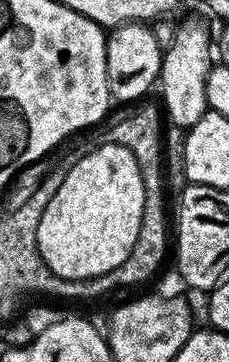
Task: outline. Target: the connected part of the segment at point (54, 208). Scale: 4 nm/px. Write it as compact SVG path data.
M105 143L79 156L40 215L38 255L65 281L90 281L111 273L132 251L144 215L144 179L128 147Z

